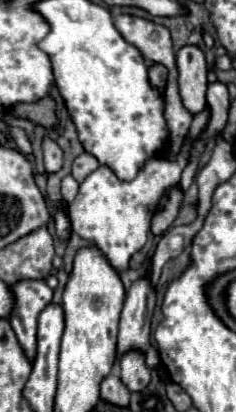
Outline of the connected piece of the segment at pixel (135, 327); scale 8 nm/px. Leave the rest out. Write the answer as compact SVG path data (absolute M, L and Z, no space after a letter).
M145 278L133 282L121 312L117 360L127 352L137 350L145 356L145 364L149 368L155 368L159 364L159 352L155 346L151 346L149 330L153 308L155 308L155 290L149 286L149 282Z

